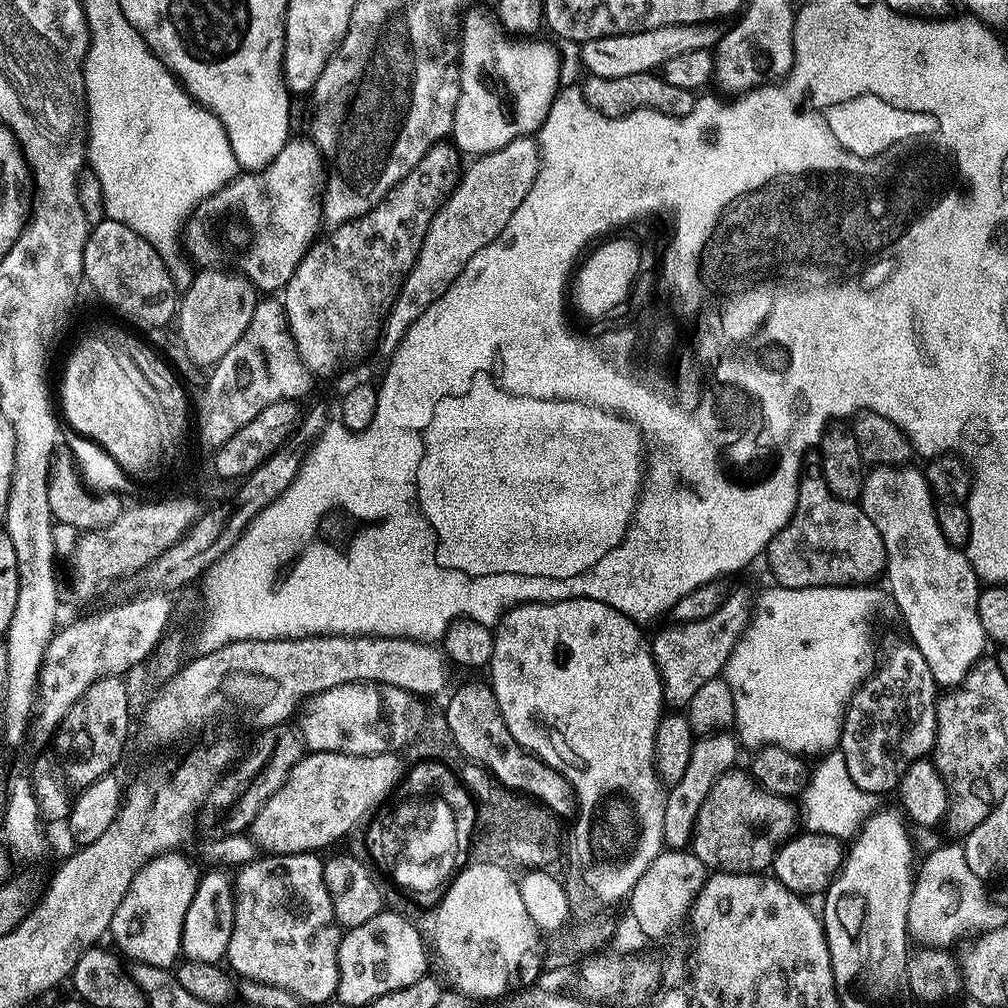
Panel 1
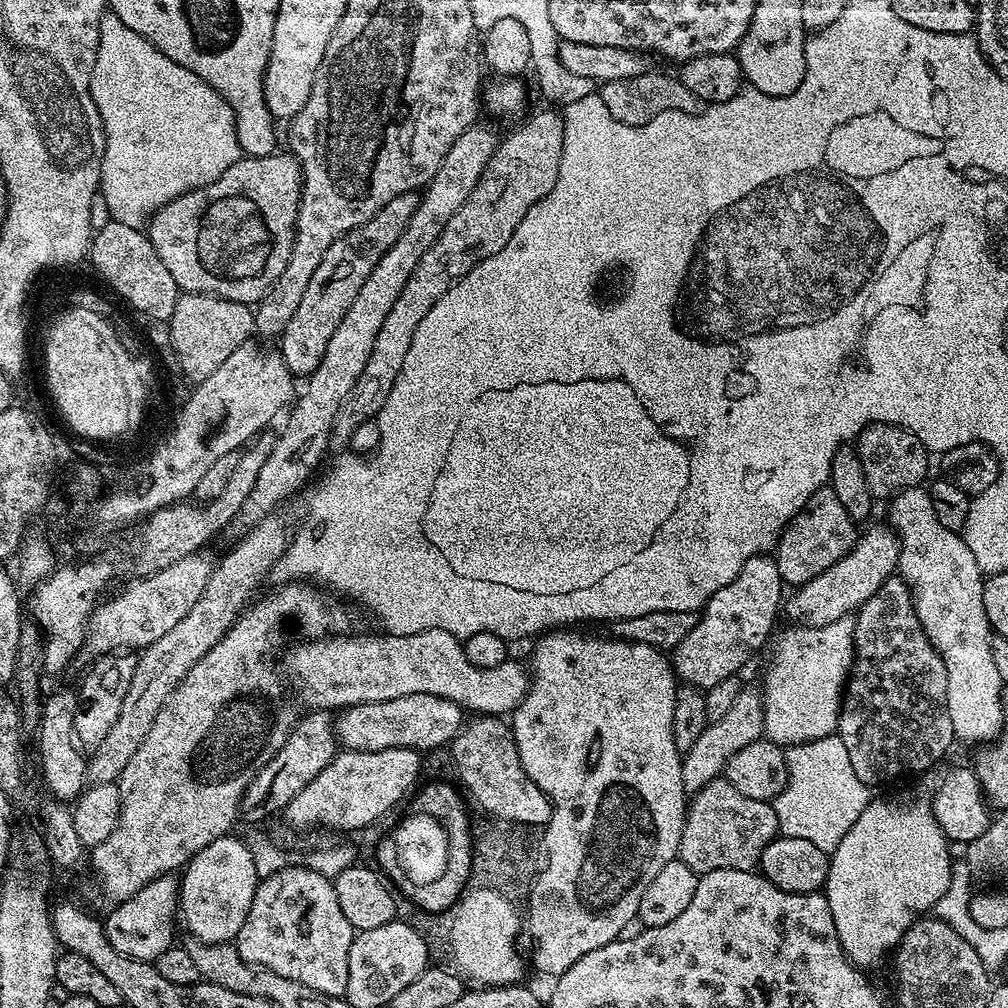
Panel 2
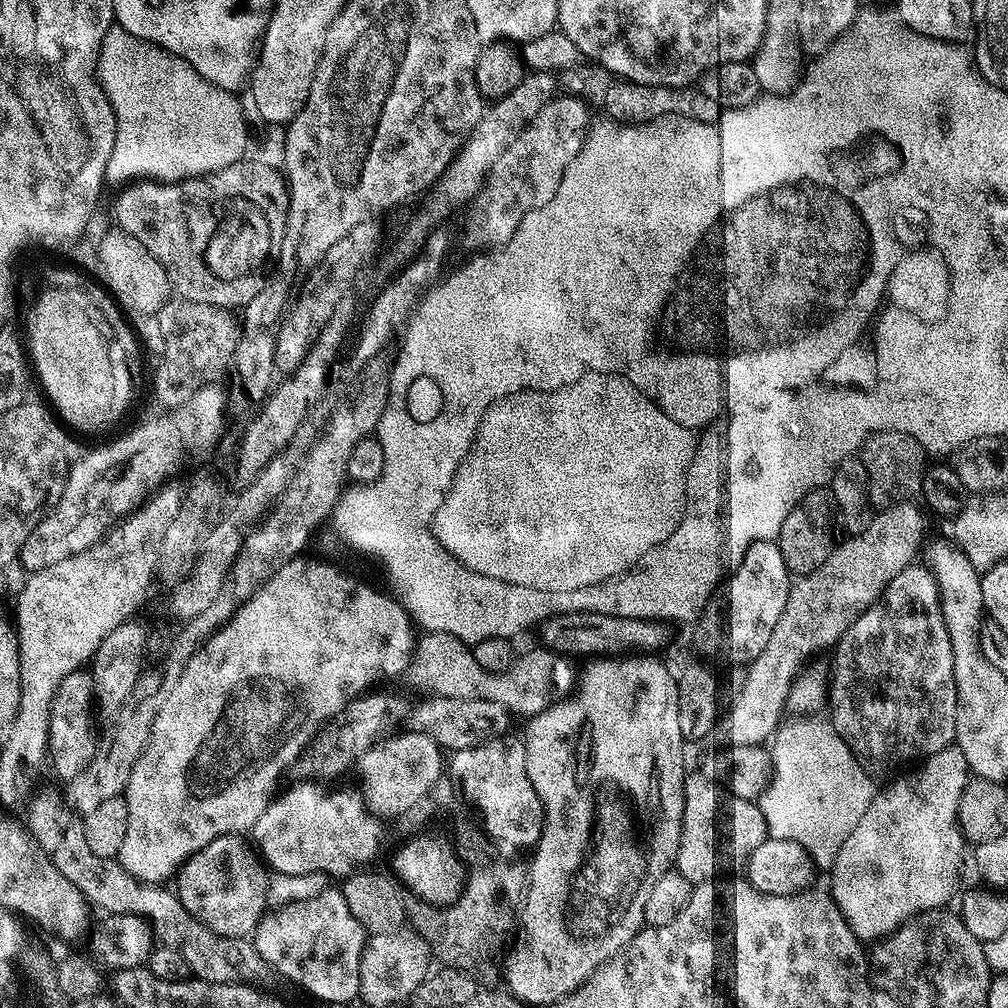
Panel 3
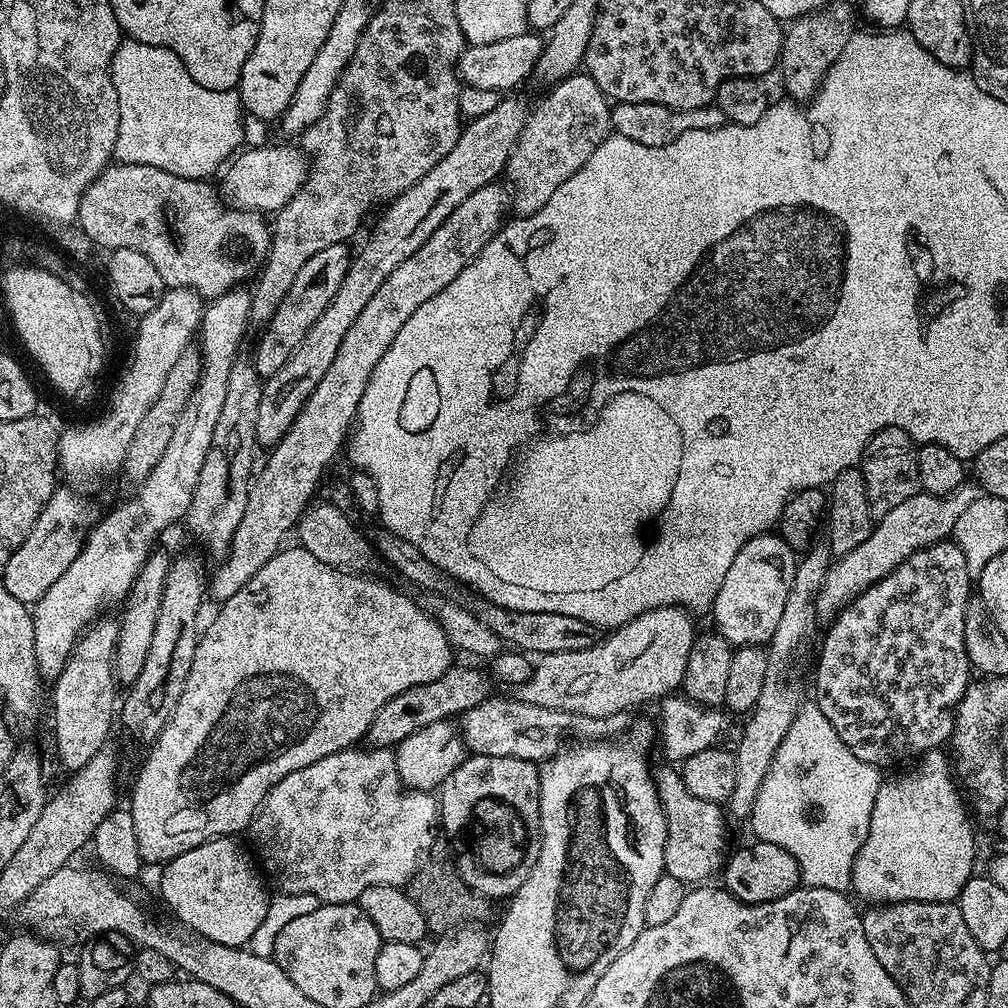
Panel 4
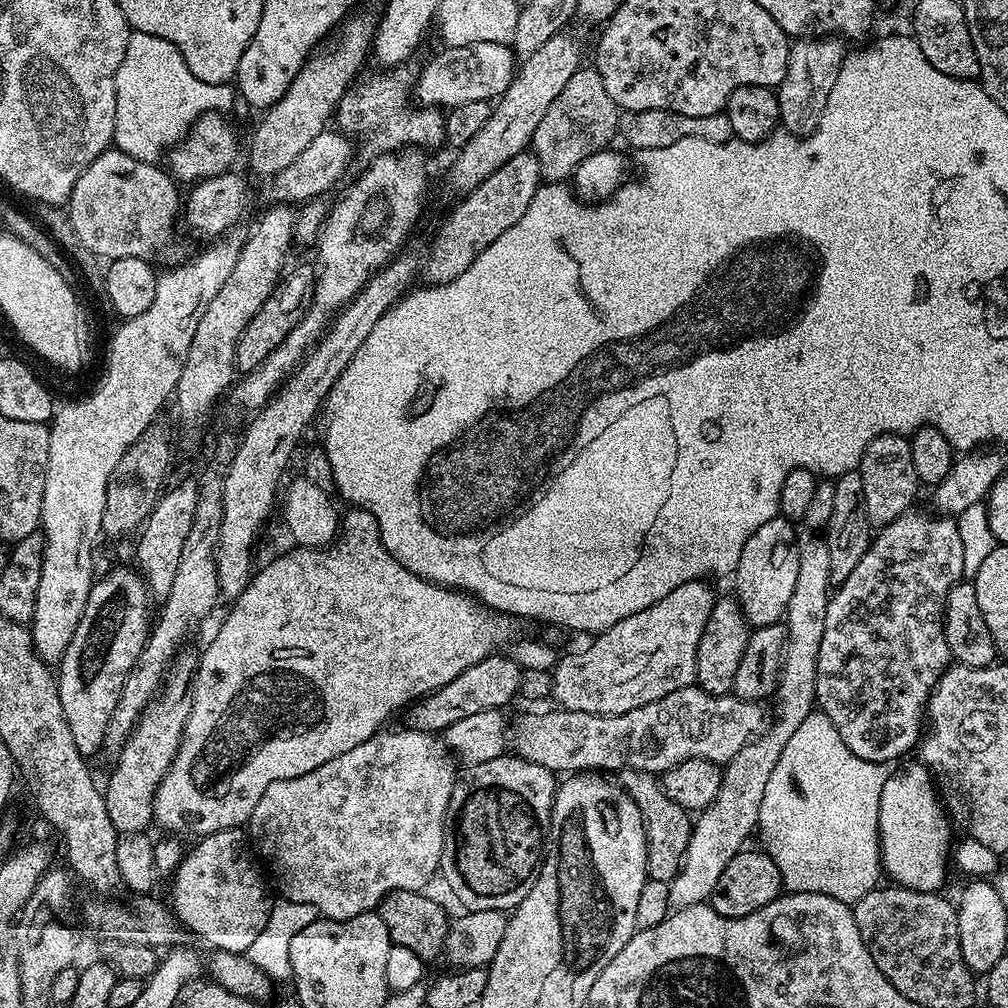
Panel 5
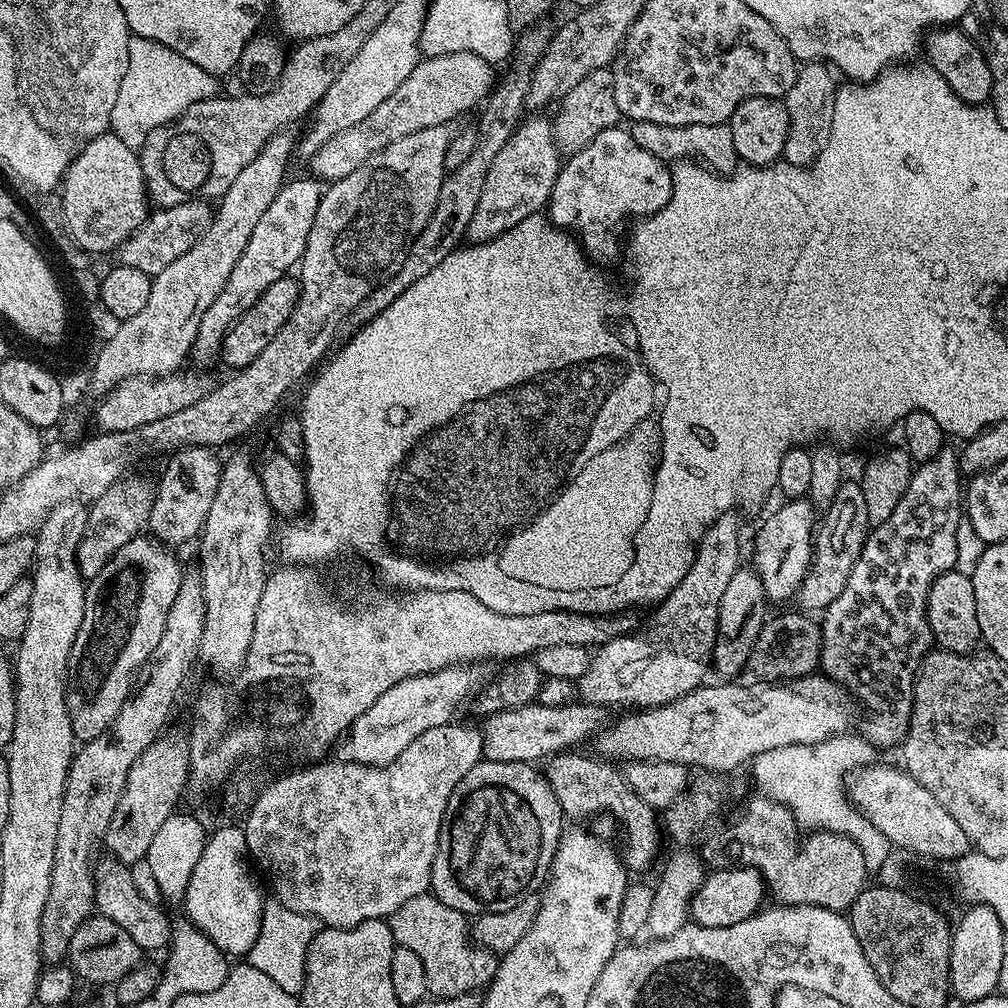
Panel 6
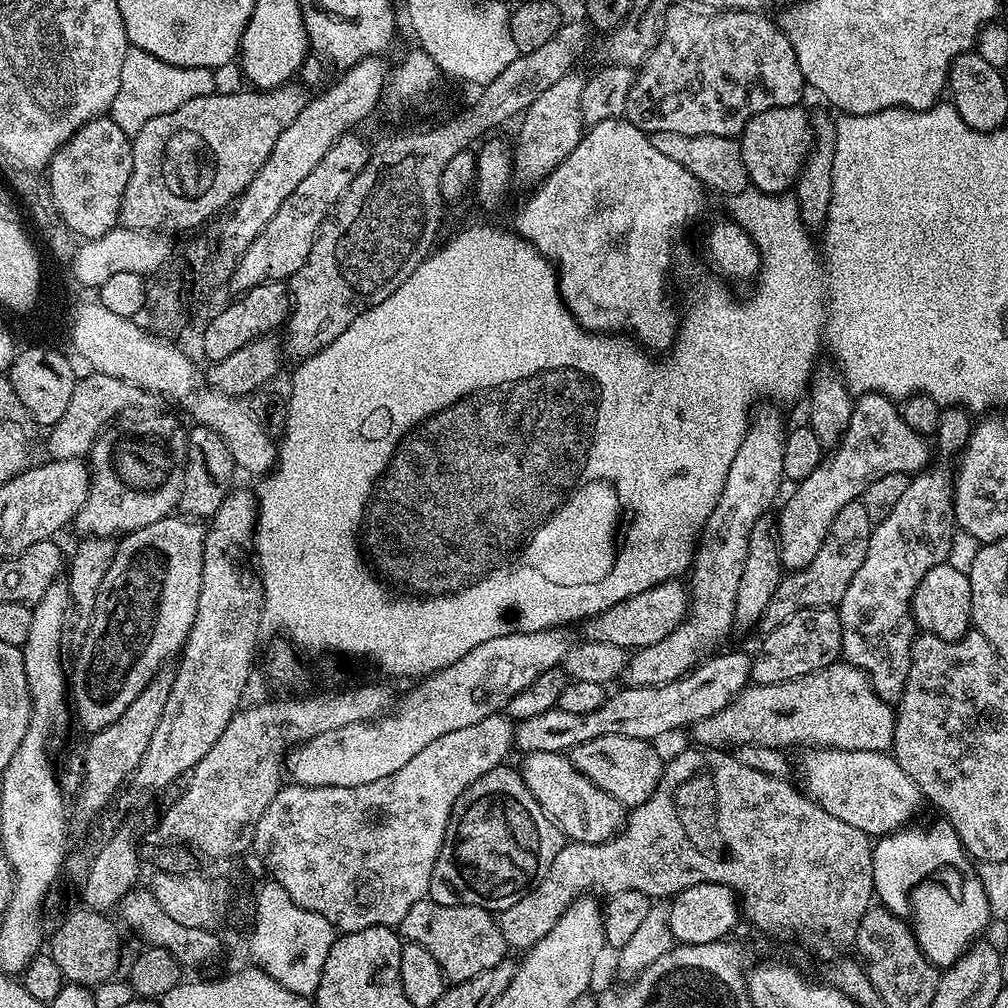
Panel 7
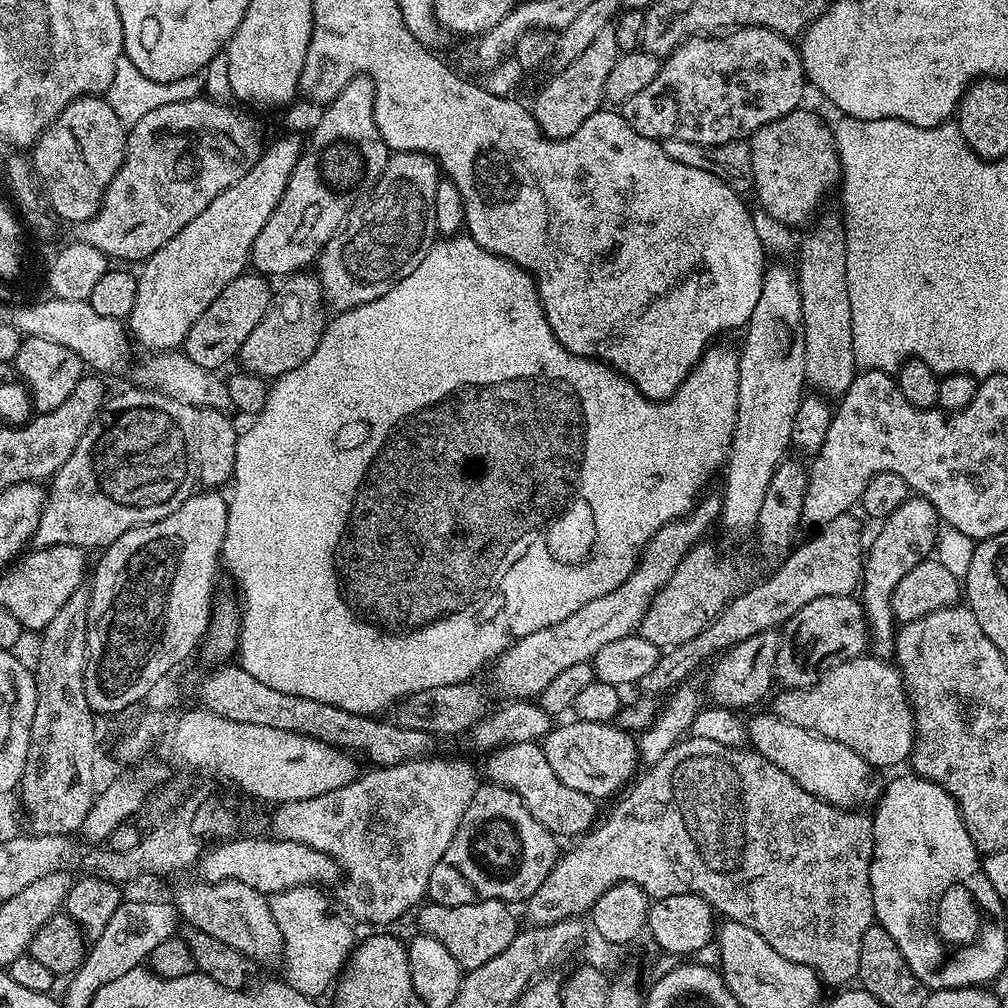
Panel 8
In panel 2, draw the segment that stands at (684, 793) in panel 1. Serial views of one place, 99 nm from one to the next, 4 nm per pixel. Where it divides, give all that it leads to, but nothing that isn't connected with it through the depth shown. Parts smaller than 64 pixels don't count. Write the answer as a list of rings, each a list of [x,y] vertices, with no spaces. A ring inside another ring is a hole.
[[[745,687],[734,698],[734,706],[722,714],[722,718],[713,720],[698,734],[698,742],[690,746],[688,752],[682,756],[682,782],[685,793],[695,794],[704,789],[712,780],[717,779],[723,773],[728,760],[742,746],[750,746],[750,742],[761,739],[764,736],[764,701],[761,693],[752,688]]]

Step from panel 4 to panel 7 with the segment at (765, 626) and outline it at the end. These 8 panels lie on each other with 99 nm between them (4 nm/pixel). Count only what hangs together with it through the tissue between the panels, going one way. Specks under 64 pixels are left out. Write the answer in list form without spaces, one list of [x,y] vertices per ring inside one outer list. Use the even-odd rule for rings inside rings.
[[[865,392],[855,397],[850,414],[850,422],[842,434],[842,438],[837,442],[835,448],[831,449],[823,457],[820,464],[810,474],[810,478],[799,481],[796,488],[788,496],[788,501],[784,504],[784,509],[778,515],[776,535],[780,538],[780,563],[785,569],[795,570],[804,568],[810,562],[814,562],[814,554],[822,550],[822,542],[832,525],[832,519],[850,502],[860,500],[864,492],[878,478],[886,474],[915,474],[928,467],[930,457],[928,457],[930,444],[925,437],[919,436],[910,426],[906,426],[904,413],[898,407],[897,401],[889,396],[882,395],[881,392]]]

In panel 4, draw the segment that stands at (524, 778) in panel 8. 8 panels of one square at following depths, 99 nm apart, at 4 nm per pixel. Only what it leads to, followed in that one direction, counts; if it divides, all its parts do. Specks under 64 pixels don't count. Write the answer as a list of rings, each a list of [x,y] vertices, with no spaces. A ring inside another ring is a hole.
[[[657,767],[654,772],[656,793],[666,818],[664,870],[667,875],[678,878],[684,885],[696,886],[707,881],[704,880],[707,876],[712,876],[715,872],[717,875],[723,869],[726,853],[729,851],[729,821],[726,819],[725,809],[717,801],[694,798],[694,794],[686,790],[679,771],[672,768]]]

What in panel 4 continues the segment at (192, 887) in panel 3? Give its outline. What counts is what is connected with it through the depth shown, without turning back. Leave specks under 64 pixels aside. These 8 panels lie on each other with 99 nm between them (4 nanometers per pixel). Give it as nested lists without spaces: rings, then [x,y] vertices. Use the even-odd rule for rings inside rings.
[[[232,838],[202,842],[167,861],[160,876],[160,896],[177,916],[173,917],[199,936],[231,948],[247,945],[250,934],[266,918],[270,899],[269,885],[257,861],[248,857],[236,842]]]

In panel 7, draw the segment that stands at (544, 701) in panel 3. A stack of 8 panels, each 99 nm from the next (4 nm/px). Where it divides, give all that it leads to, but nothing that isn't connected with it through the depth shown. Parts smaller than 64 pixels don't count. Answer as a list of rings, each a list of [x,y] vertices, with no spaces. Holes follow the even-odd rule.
[[[757,407],[751,413],[750,423],[746,434],[742,438],[742,446],[738,446],[738,454],[734,454],[734,462],[730,462],[730,474],[726,474],[726,486],[722,486],[722,494],[718,498],[718,502],[714,506],[714,510],[710,514],[710,518],[704,523],[704,530],[700,534],[699,541],[696,545],[696,554],[692,561],[690,569],[690,577],[692,576],[692,584],[690,583],[690,599],[688,601],[688,613],[685,614],[683,622],[672,631],[666,638],[662,638],[662,642],[654,642],[654,646],[646,646],[645,648],[637,648],[628,657],[628,667],[626,669],[627,683],[637,688],[657,688],[659,684],[666,682],[674,682],[681,680],[683,676],[688,675],[697,664],[707,660],[721,647],[720,642],[727,636],[728,631],[731,633],[734,628],[734,602],[738,598],[738,582],[742,579],[742,566],[746,566],[746,546],[750,546],[750,530],[754,530],[754,522],[758,522],[758,518],[762,518],[768,511],[768,507],[776,500],[776,495],[780,492],[780,484],[784,480],[784,471],[782,470],[782,450],[784,449],[784,437],[786,435],[786,427],[784,428],[784,420],[780,417],[780,412],[776,408],[760,408]]]

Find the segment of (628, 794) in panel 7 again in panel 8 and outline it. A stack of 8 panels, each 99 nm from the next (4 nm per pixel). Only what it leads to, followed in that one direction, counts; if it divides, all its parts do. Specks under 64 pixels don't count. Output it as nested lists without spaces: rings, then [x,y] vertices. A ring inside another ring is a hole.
[[[577,719],[571,723],[557,723],[542,741],[546,762],[550,762],[558,782],[566,782],[570,790],[582,790],[582,794],[597,802],[603,802],[607,796],[615,797],[623,793],[637,775],[638,744],[633,733],[615,723],[599,724]]]

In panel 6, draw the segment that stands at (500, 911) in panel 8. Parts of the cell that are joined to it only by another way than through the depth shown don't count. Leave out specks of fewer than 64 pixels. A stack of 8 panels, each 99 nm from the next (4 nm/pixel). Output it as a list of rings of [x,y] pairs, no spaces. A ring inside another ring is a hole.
[[[425,894],[402,902],[394,914],[387,917],[388,925],[399,947],[414,950],[426,969],[428,996],[454,998],[458,994],[487,989],[496,977],[501,957],[476,943],[470,935],[470,920],[454,906],[446,906],[436,896]]]

